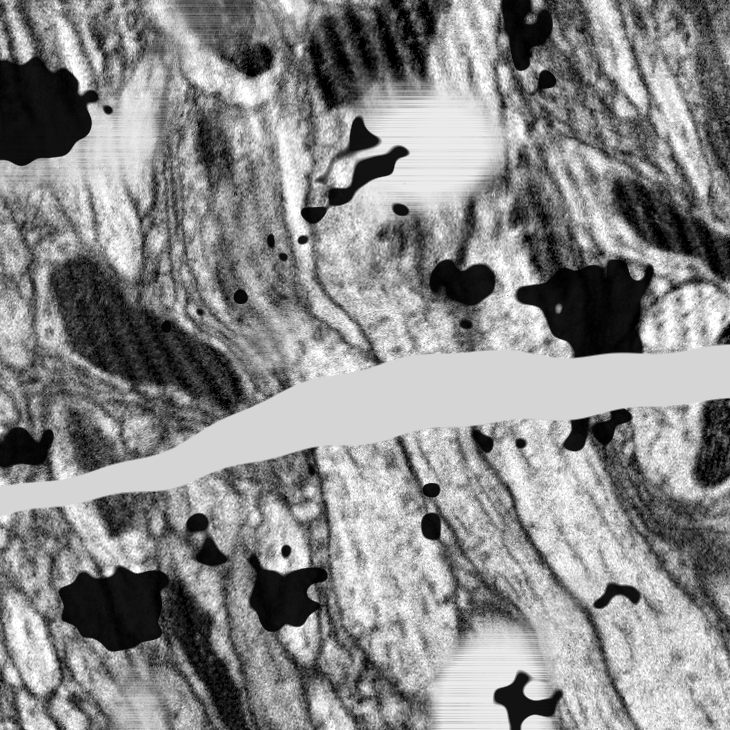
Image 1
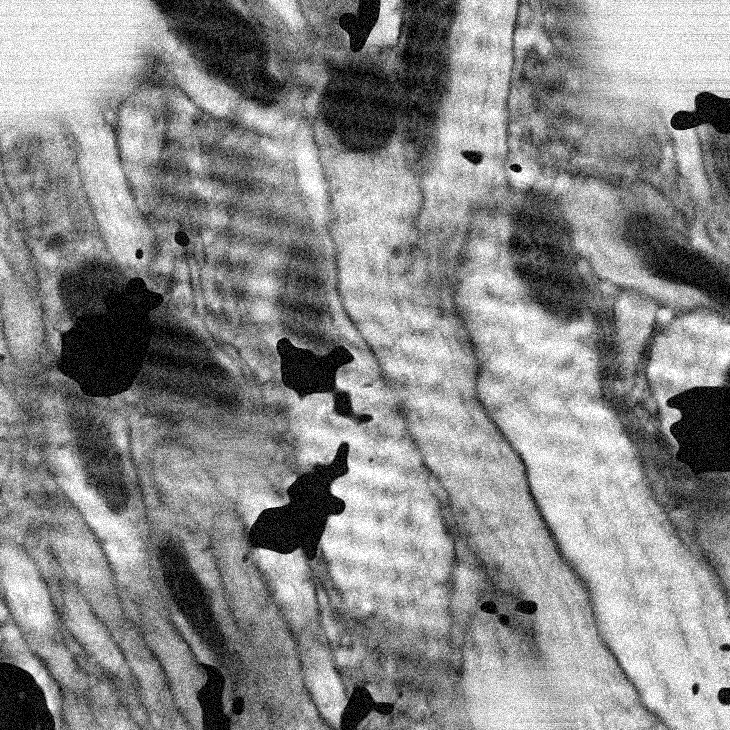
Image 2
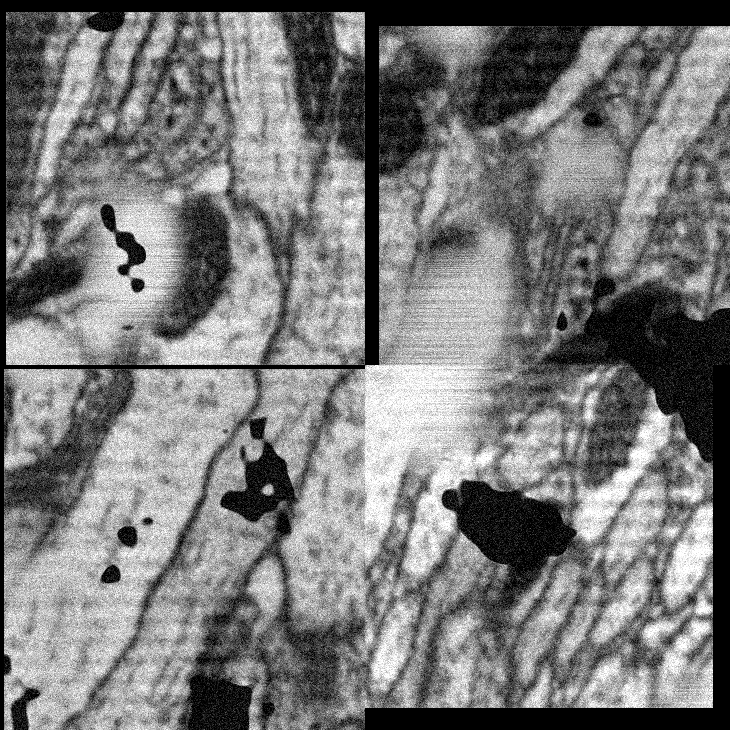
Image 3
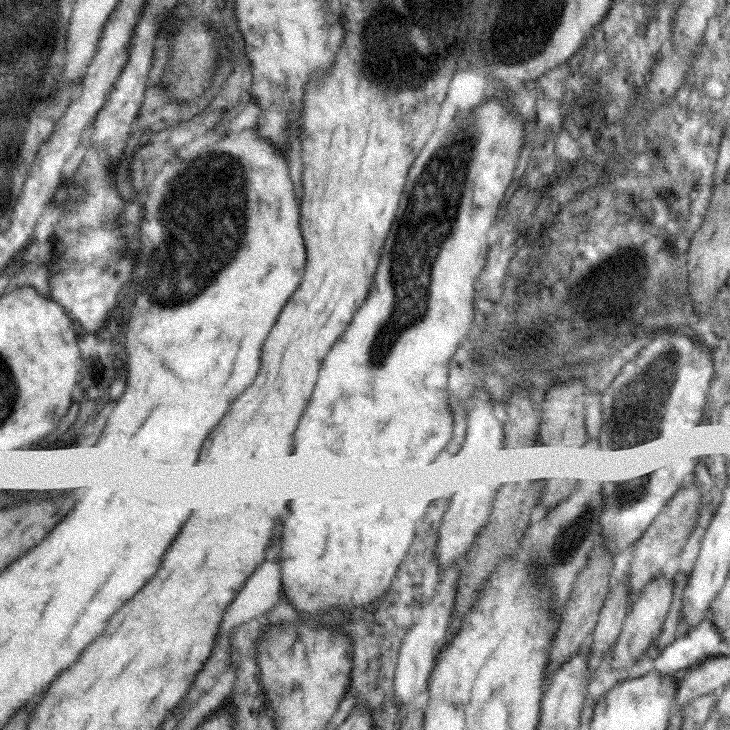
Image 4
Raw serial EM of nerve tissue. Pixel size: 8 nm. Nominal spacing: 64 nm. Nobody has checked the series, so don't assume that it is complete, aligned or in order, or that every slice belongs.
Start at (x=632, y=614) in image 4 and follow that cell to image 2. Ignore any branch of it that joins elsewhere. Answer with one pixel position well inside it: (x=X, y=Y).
(x=90, y=630)

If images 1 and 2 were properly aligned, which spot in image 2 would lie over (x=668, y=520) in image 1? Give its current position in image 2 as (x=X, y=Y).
(x=690, y=494)

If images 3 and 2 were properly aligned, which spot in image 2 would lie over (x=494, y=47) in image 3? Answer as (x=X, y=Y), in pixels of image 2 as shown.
(x=248, y=22)

